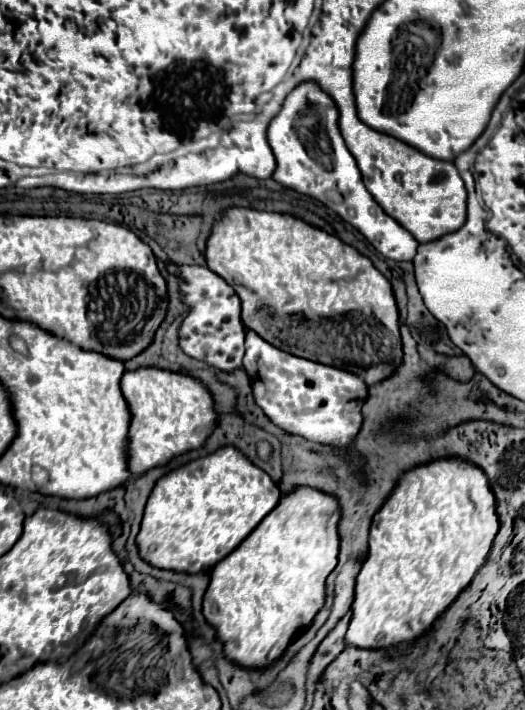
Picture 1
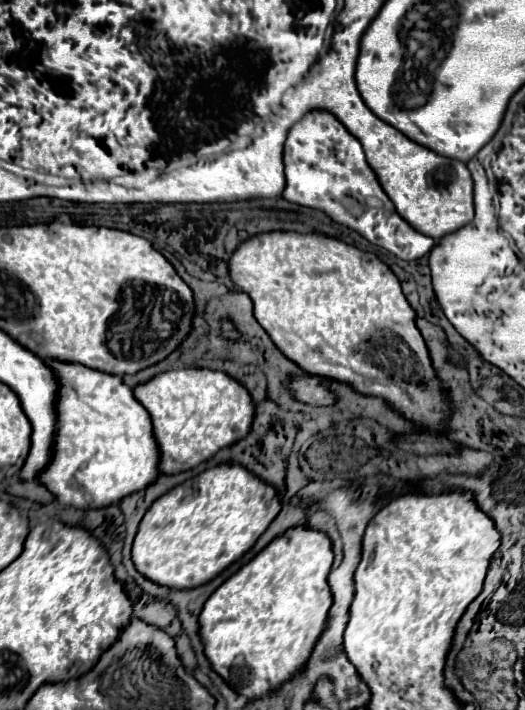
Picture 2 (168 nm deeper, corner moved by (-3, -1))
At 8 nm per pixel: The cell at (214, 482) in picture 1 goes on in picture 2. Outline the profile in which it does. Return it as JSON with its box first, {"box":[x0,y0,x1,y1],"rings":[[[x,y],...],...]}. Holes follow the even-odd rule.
{"box":[132,465,282,589],"rings":[[[218,465],[184,481],[152,503],[132,545],[134,567],[150,581],[194,589],[212,581],[238,561],[280,513],[282,501],[272,485],[242,465]]]}

